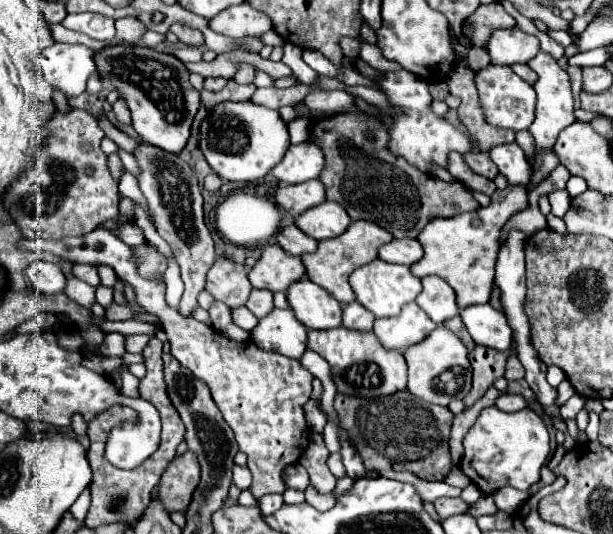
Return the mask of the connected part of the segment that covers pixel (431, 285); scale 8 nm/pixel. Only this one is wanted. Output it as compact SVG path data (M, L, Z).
M424 276L422 278L422 292L416 298L416 304L436 324L442 324L460 314L454 290L440 276Z

